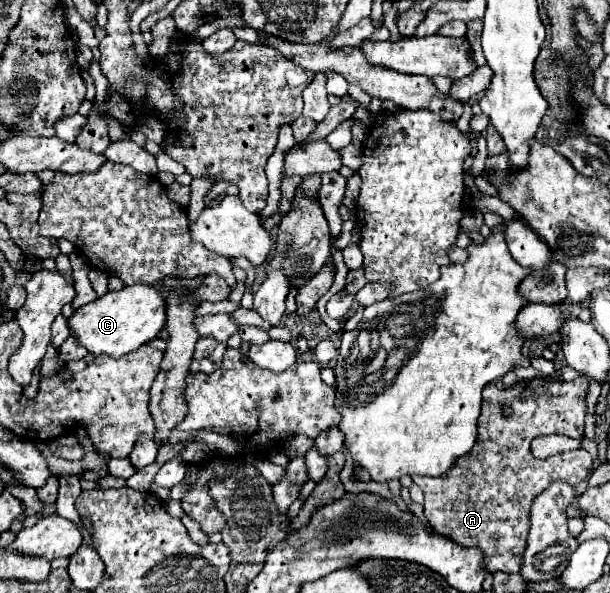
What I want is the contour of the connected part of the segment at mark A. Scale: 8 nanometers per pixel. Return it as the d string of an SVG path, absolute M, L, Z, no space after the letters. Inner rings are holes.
M580 377L570 383L554 381L554 379L530 379L530 381L518 381L512 385L512 389L498 389L494 383L484 387L484 395L498 395L496 401L482 403L482 413L478 419L478 441L472 447L470 453L460 457L456 465L444 473L444 477L414 477L414 481L424 491L424 515L428 523L434 527L434 531L450 537L458 545L464 547L480 547L488 557L496 559L496 571L504 573L518 573L522 565L522 555L526 549L526 537L528 537L528 521L530 521L530 505L536 495L540 495L552 481L568 481L572 485L578 485L582 479L586 479L592 469L594 461L590 459L588 451L568 451L554 457L548 457L546 461L538 461L530 455L530 441L540 435L566 435L574 439L584 437L584 417L586 417L586 399L588 393L588 379ZM502 405L512 407L512 417L502 415Z

